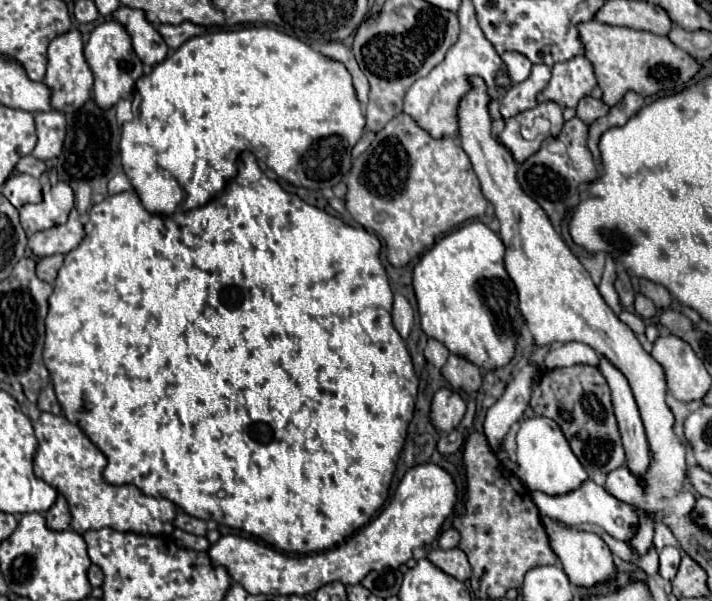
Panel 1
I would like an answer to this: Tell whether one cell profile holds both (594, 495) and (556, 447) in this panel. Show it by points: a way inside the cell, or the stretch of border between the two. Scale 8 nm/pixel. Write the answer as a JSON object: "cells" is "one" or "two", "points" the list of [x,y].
{"cells":"two","points":[[532,493],[539,491],[549,496],[563,495],[576,490],[585,480],[589,479]]}

